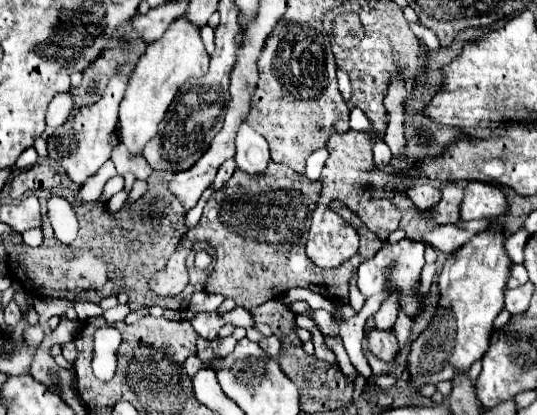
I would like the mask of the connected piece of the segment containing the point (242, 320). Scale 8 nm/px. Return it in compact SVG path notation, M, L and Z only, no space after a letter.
M235 307L235 309L231 309L229 313L225 313L223 315L223 319L225 319L225 323L231 323L231 325L239 325L239 327L253 327L253 317L251 317L251 313L247 311L247 309L243 309L243 307Z

